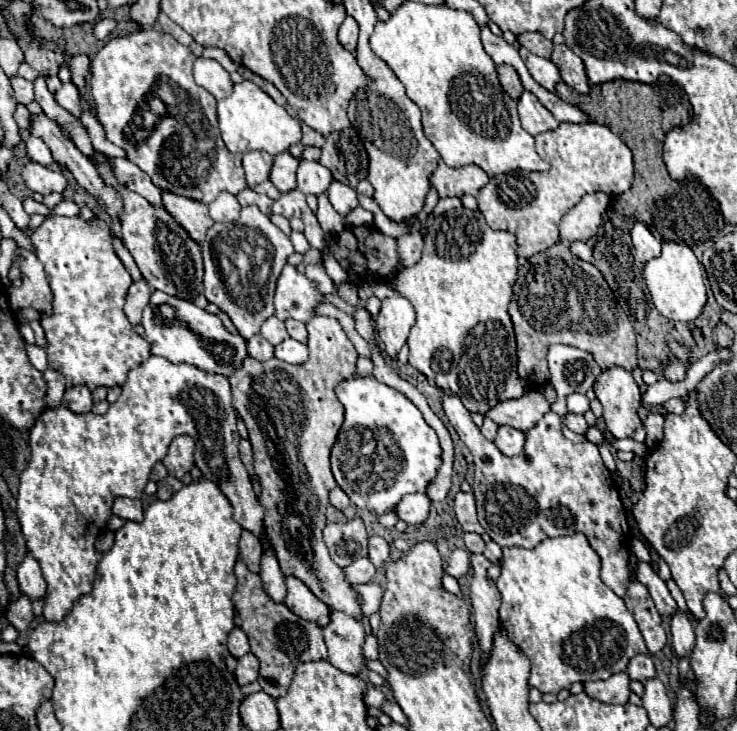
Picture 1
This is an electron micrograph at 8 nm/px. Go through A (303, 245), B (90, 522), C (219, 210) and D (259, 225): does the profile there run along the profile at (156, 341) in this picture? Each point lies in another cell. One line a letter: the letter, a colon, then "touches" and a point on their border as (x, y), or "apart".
A: apart
B: touches (189, 363)
C: apart
D: touches (241, 336)

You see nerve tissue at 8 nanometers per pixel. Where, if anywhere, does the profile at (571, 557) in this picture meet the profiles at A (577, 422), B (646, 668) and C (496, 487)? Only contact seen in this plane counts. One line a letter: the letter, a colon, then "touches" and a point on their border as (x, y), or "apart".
A: apart
B: touches (634, 656)
C: touches (589, 545)

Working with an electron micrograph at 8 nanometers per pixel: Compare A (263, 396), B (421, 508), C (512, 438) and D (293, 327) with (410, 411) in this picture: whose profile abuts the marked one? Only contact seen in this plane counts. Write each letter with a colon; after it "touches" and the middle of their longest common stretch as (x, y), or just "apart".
A: touches (343, 415)
B: touches (405, 495)
C: apart
D: apart

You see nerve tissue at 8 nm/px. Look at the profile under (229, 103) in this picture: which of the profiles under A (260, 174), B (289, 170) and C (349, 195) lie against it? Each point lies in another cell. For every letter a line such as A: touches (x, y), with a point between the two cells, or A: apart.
A: touches (259, 149)
B: touches (281, 152)
C: apart

